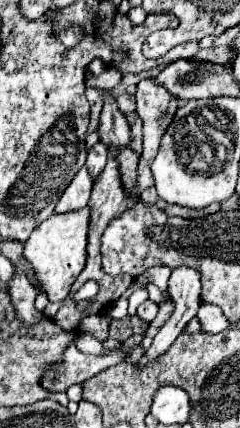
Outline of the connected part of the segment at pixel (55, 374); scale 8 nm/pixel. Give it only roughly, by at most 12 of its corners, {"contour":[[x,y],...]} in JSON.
{"contour":[[75,343],[63,351],[63,361],[41,377],[49,391],[67,391],[99,371],[127,359],[113,349],[95,357]]}

